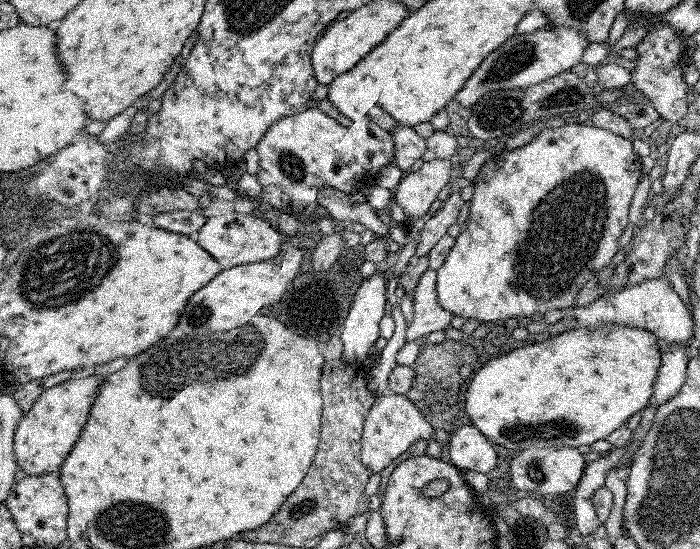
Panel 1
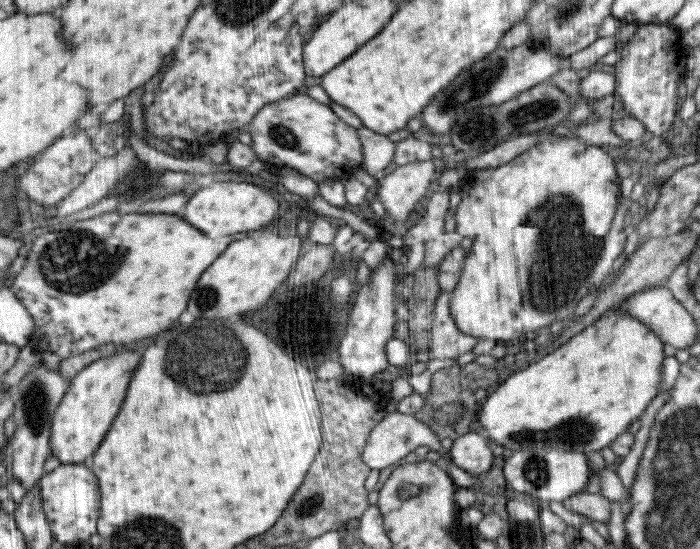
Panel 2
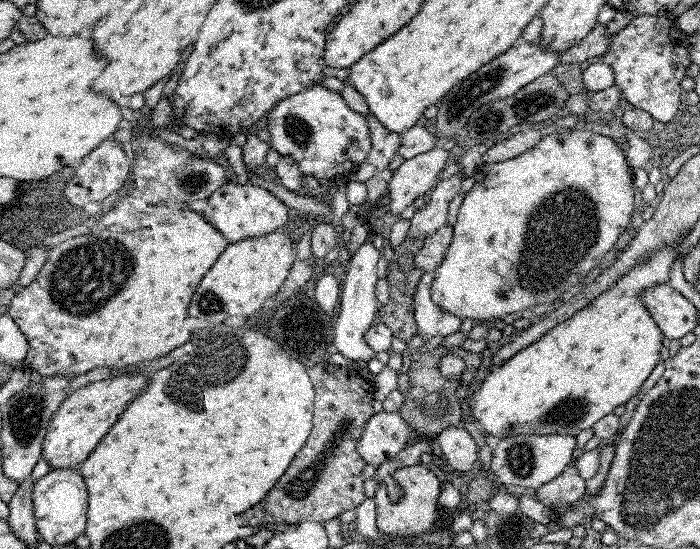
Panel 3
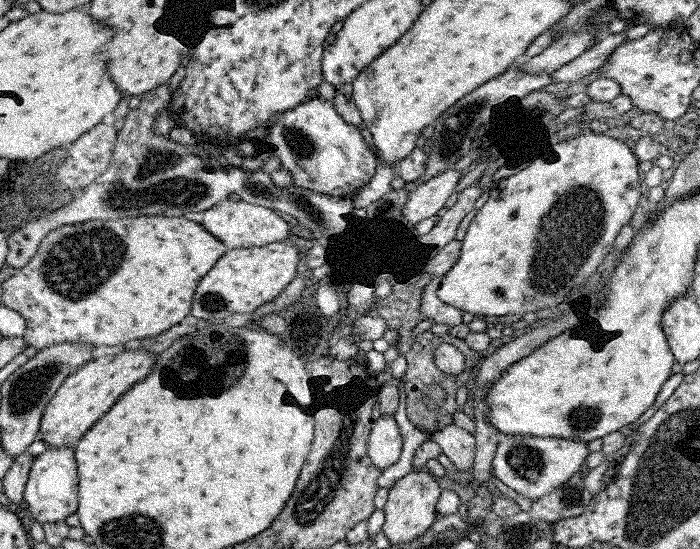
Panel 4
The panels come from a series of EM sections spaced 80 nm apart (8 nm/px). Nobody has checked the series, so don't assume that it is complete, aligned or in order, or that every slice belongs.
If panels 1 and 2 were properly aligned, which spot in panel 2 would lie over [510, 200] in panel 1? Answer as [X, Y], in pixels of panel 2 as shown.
[493, 216]

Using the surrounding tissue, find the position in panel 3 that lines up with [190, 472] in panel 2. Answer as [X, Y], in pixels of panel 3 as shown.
[182, 475]

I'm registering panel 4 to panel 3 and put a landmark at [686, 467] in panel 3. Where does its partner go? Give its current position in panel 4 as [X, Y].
[691, 485]

